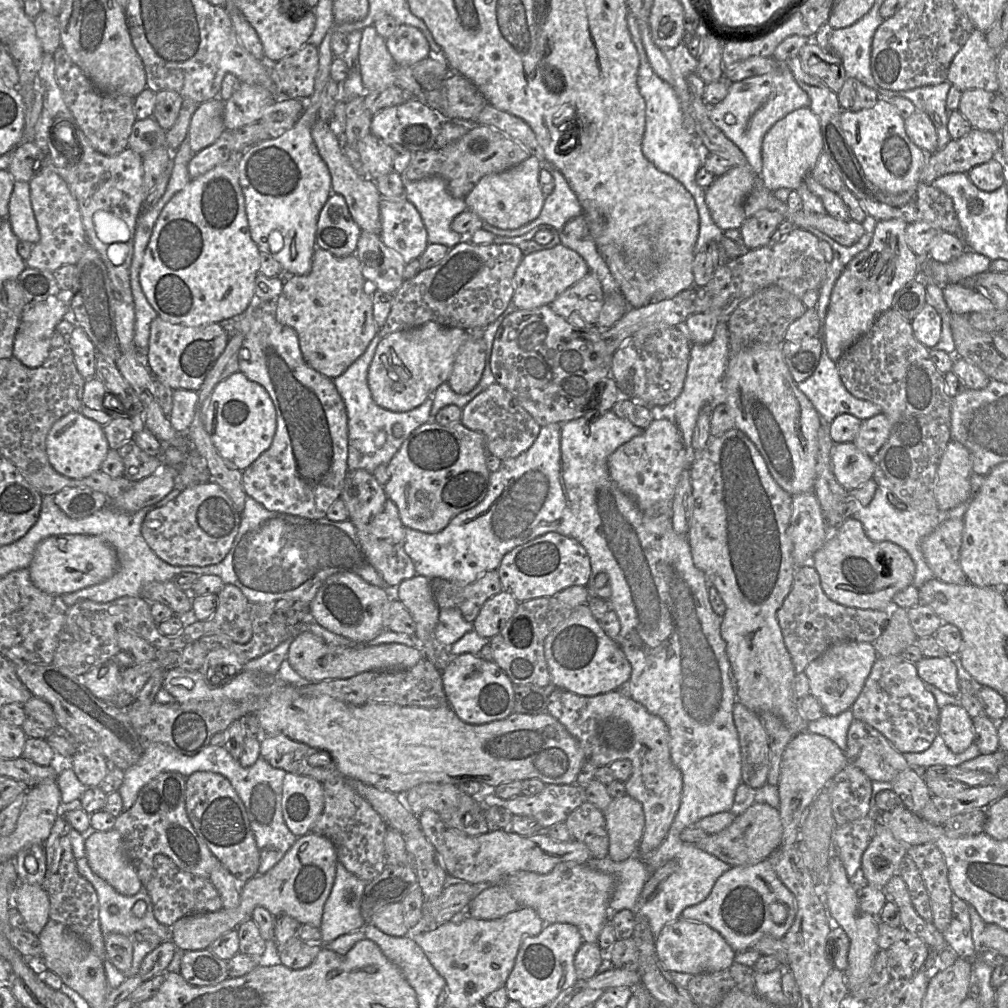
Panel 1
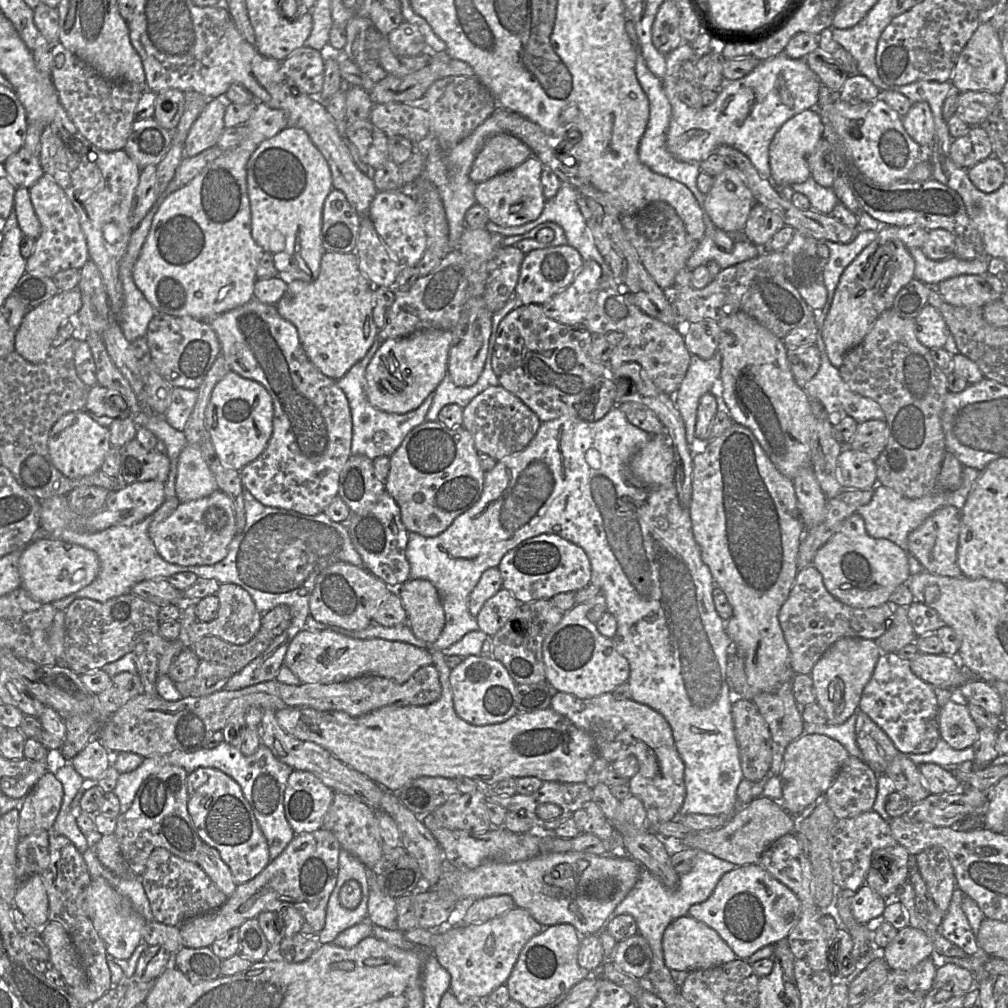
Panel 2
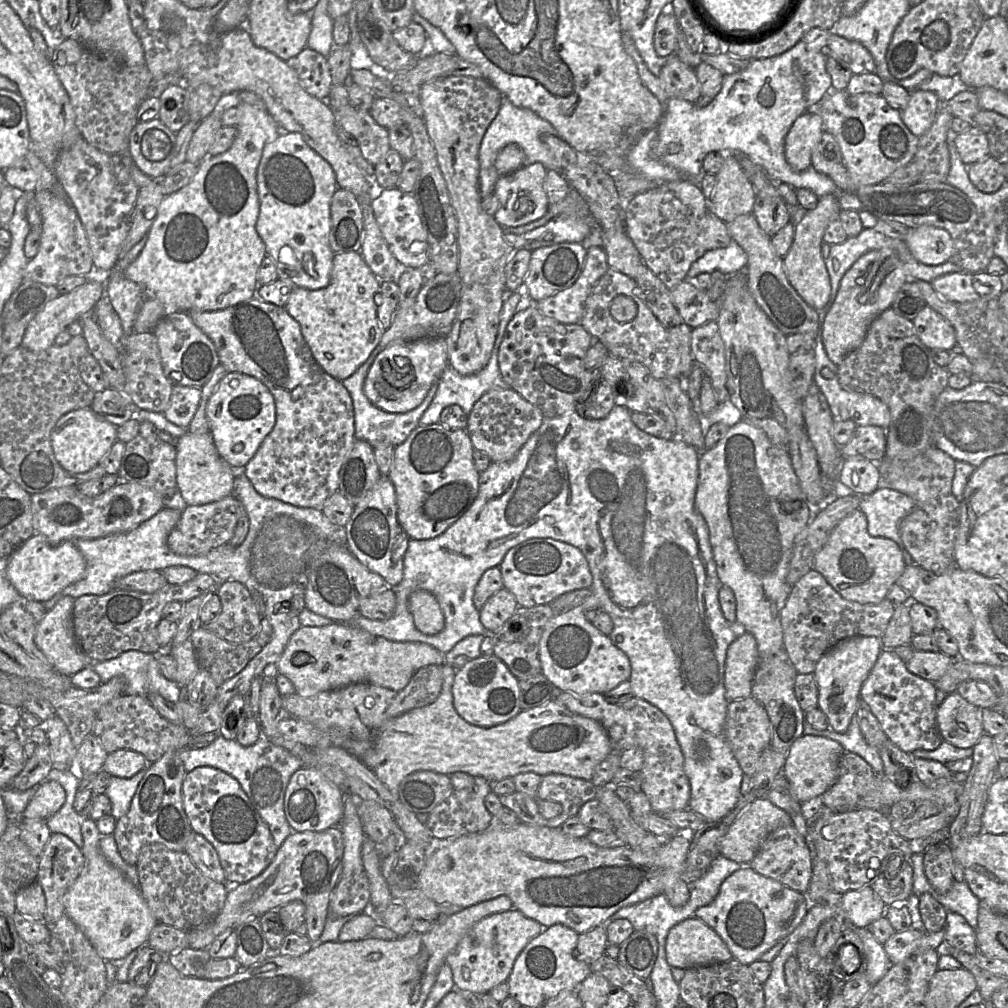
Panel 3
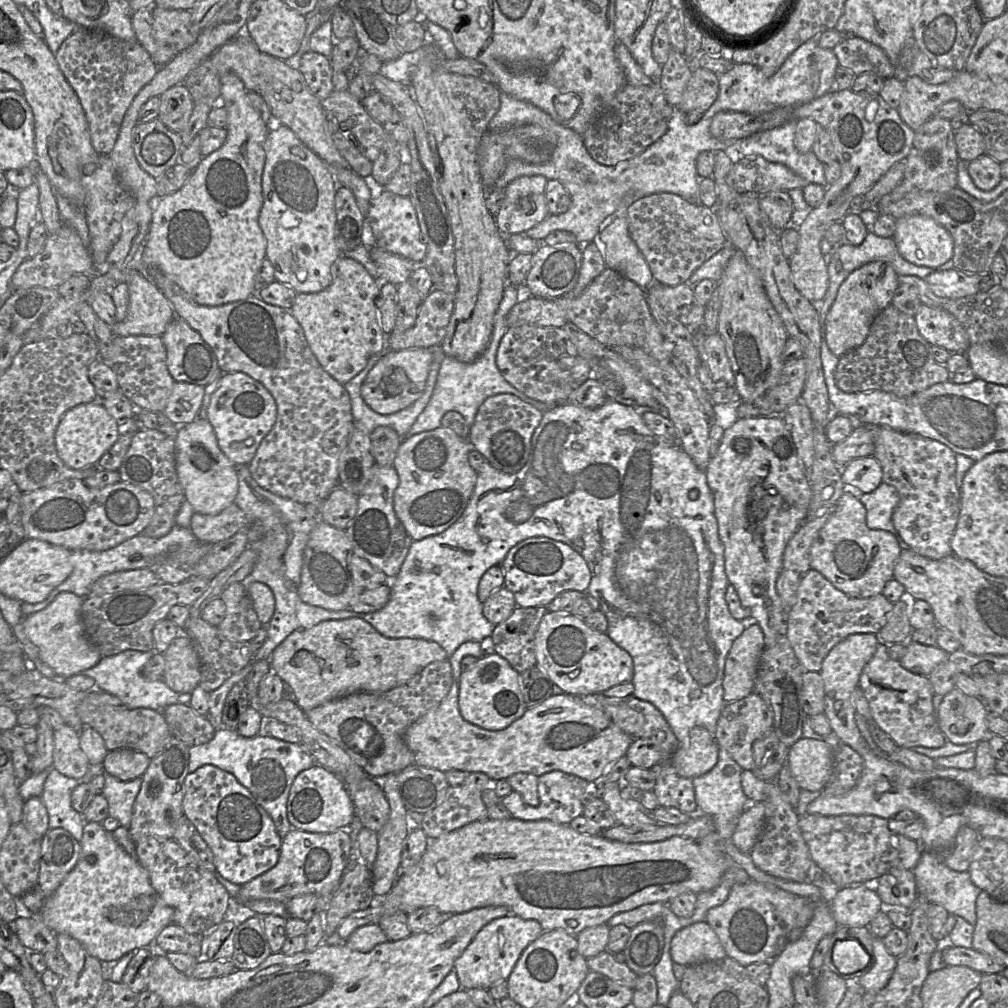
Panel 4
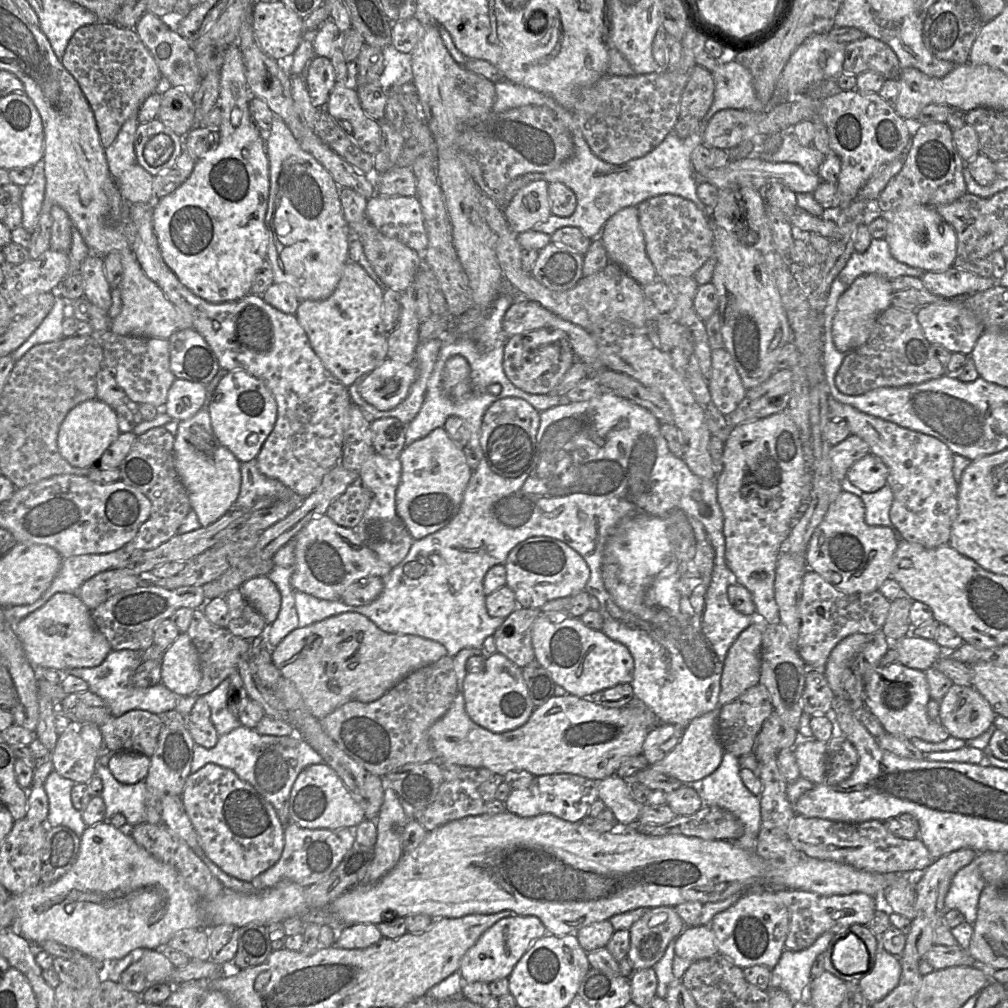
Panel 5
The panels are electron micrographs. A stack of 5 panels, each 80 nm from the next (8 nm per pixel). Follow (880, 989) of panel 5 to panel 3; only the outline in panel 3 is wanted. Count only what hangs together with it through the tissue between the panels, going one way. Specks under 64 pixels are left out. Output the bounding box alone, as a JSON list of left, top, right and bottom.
[854,928,892,985]

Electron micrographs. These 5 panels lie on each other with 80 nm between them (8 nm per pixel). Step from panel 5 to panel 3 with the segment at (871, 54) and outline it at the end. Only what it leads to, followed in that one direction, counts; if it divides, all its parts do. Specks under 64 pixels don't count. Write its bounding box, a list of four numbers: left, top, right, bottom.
[826,33,876,74]

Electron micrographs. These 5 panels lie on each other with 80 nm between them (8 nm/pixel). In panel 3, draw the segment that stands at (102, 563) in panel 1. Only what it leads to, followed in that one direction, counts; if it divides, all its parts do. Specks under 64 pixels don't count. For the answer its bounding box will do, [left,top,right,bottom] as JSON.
[6,533,86,602]

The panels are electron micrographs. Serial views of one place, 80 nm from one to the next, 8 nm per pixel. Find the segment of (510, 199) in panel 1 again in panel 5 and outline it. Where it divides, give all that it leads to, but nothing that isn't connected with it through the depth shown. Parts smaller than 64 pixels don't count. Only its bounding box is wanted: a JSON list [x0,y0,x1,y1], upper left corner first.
[503,180,551,234]

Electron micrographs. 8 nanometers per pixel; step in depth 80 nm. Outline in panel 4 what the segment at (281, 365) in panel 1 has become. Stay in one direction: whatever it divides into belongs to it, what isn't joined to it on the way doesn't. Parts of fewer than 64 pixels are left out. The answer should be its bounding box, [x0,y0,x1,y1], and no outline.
[145,270,354,504]

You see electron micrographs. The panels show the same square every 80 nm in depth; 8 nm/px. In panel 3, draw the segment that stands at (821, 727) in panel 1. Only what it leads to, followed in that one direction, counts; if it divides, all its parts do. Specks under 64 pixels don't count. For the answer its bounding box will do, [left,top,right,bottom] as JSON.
[803,715,883,773]

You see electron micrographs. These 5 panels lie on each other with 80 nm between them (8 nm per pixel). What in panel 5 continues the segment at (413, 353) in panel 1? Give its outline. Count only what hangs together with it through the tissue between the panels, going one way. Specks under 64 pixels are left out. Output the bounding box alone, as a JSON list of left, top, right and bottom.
[359,358,415,410]

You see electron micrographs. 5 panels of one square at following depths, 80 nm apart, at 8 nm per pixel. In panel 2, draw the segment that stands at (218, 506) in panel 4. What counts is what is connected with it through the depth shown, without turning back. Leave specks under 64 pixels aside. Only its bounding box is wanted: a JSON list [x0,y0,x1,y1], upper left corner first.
[176,444,219,503]

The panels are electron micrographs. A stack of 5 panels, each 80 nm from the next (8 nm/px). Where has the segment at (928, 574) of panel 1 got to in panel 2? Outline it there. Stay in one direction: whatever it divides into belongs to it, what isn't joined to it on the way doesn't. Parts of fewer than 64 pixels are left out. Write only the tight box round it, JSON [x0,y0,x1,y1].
[856,466,980,575]

